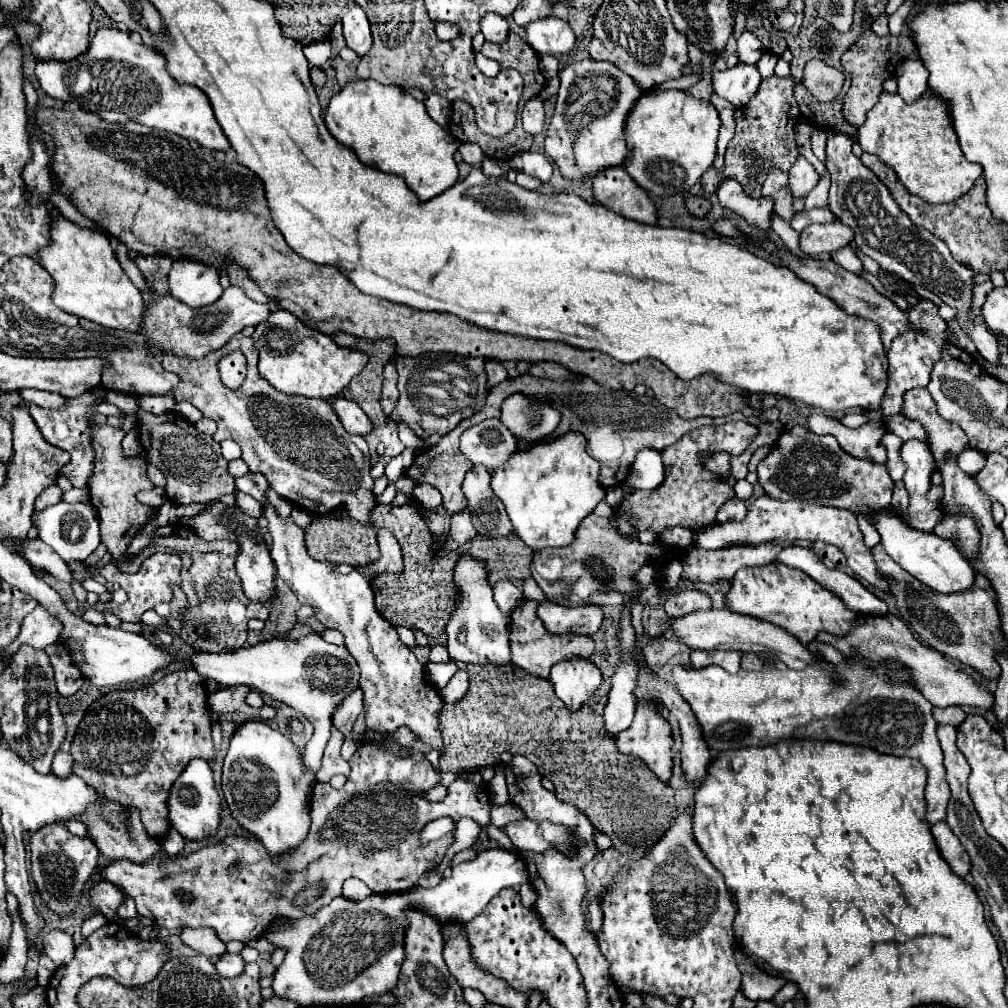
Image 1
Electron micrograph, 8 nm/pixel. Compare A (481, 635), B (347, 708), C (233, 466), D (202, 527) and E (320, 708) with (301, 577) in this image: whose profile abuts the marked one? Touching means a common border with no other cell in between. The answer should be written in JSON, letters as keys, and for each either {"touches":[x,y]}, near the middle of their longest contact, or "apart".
{"A":{"touches":[429,680]},"B":{"touches":[362,699]},"C":{"touches":[242,475]},"D":{"touches":[273,562]},"E":{"touches":[356,663]}}

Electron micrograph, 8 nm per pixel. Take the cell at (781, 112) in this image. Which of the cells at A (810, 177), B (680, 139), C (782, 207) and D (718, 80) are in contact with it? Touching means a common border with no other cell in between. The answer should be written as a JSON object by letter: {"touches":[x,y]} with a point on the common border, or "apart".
{"A":{"touches":[793,164]},"B":{"touches":[704,172]},"C":{"touches":[767,176]},"D":{"touches":[752,97]}}

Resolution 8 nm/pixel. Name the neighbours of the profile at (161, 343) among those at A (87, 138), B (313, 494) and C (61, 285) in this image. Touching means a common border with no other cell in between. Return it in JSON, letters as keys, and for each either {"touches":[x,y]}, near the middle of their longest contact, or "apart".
{"A":{"touches":[128,247]},"B":{"touches":[189,356]},"C":{"touches":[136,286]}}

